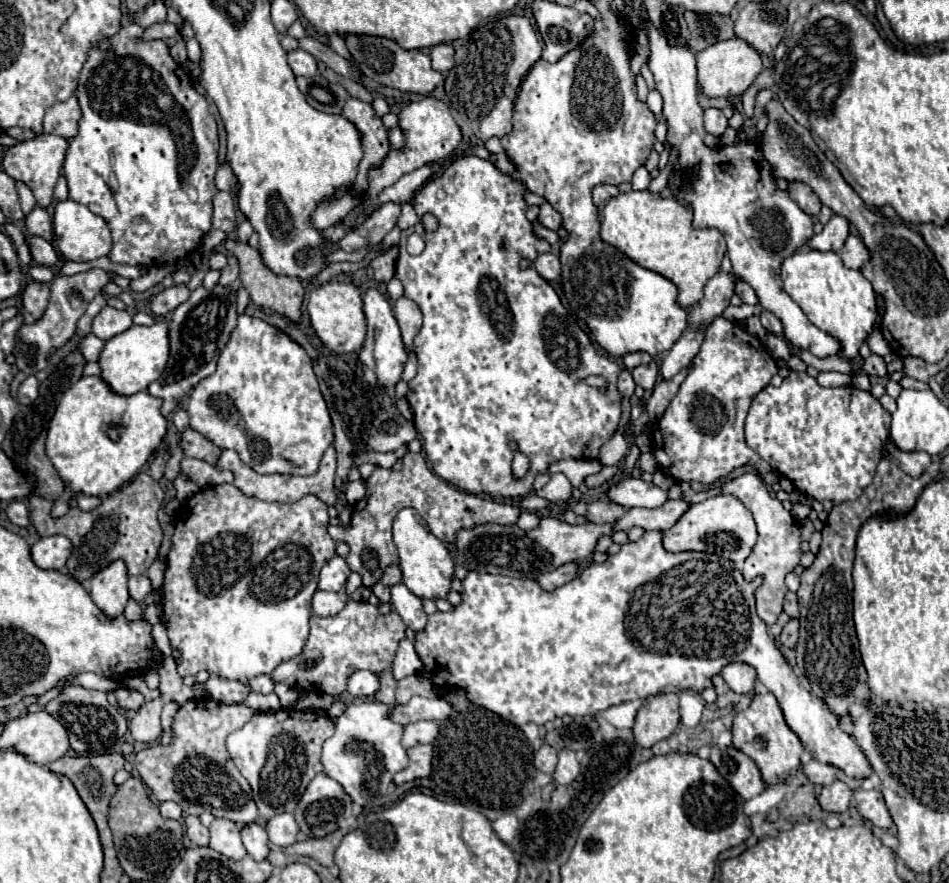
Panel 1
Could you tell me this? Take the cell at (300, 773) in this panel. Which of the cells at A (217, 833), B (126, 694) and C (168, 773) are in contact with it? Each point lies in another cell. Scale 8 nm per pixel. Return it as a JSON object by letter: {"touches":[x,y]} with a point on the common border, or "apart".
{"A":"apart","B":"apart","C":{"touches":[238,768]}}

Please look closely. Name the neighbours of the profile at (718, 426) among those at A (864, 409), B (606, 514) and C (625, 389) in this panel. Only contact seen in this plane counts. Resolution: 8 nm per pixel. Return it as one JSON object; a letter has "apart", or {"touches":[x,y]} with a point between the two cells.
{"A":{"touches":[744,427]},"B":"apart","C":"apart"}

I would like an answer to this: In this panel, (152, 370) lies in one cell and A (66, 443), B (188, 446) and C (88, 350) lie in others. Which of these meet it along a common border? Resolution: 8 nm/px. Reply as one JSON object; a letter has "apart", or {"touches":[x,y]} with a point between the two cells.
{"A":{"touches":[118,392]},"B":"apart","C":{"touches":[101,352]}}

